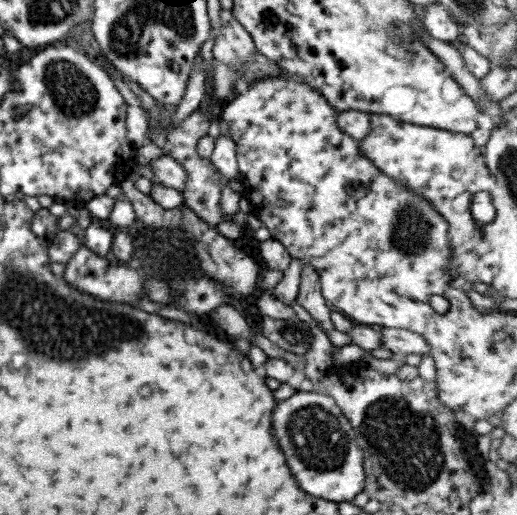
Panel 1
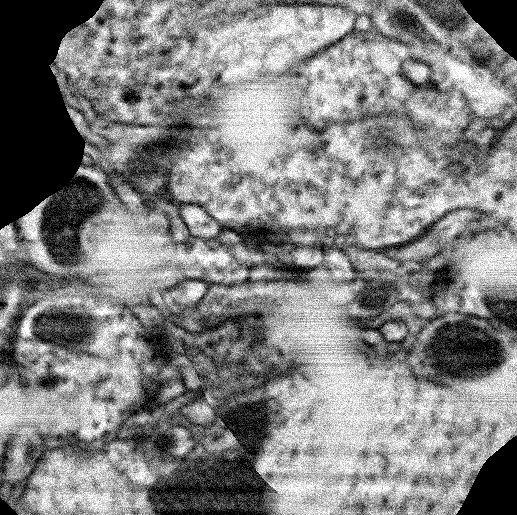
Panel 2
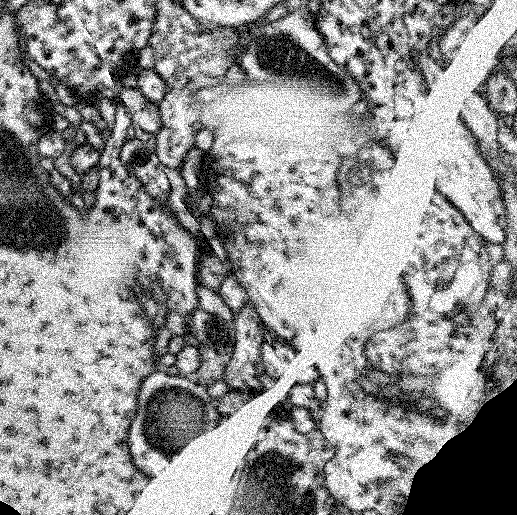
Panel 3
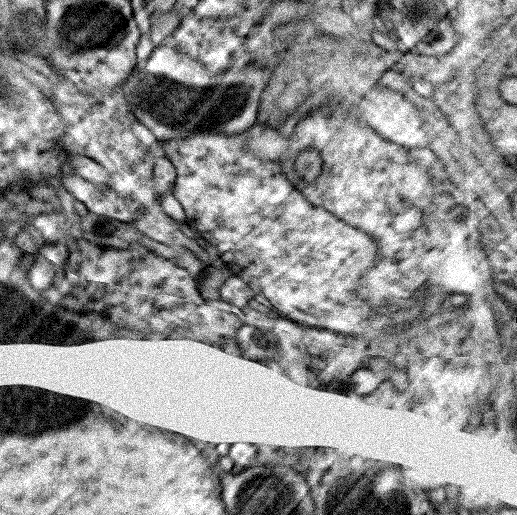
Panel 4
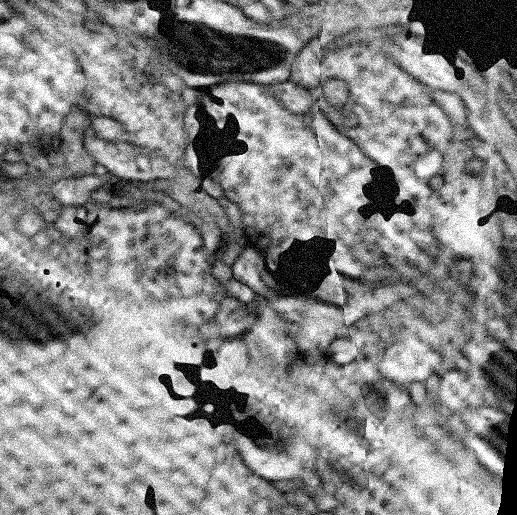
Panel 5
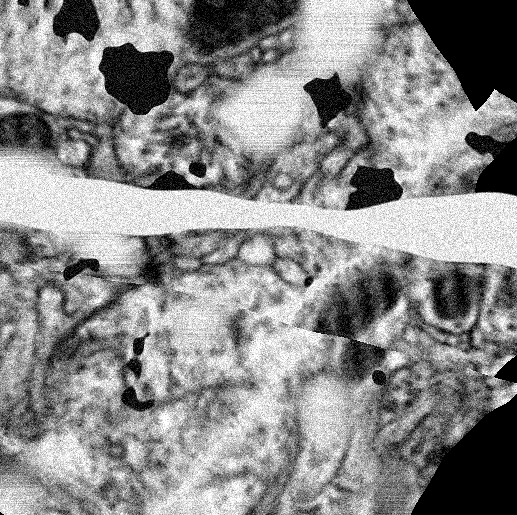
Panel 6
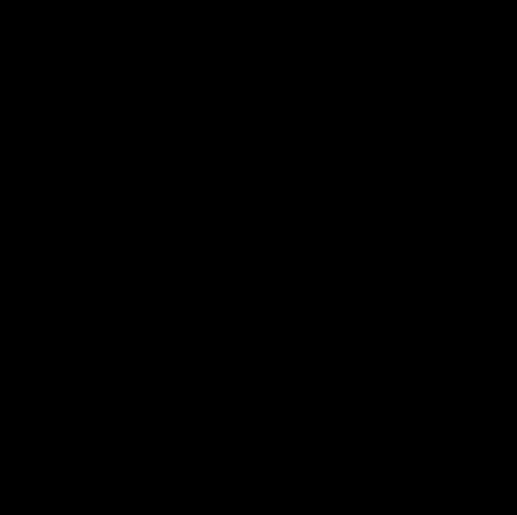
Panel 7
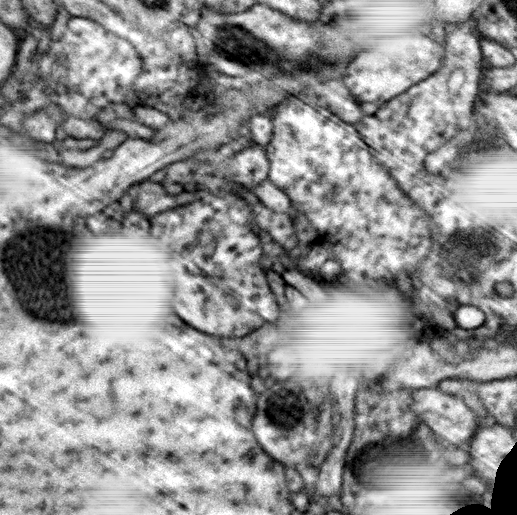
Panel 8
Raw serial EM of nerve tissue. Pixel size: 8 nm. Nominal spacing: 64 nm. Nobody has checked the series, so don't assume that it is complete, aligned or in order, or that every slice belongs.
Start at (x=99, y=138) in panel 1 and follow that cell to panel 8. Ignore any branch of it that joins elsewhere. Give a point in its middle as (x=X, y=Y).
(x=89, y=69)

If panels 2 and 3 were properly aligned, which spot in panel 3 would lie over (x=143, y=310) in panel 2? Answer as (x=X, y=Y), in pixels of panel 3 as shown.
(x=155, y=50)

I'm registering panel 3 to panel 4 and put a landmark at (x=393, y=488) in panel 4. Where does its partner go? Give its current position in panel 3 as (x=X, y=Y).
(x=306, y=489)

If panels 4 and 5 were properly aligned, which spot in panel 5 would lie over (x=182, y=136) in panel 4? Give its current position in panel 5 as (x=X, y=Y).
(x=217, y=81)

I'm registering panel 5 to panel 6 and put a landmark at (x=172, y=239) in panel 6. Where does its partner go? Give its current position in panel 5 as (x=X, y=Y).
(x=220, y=240)

